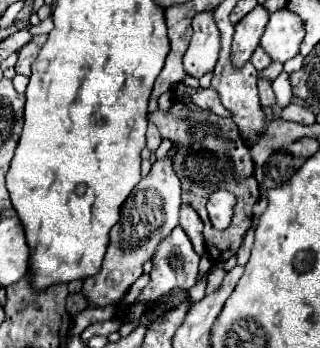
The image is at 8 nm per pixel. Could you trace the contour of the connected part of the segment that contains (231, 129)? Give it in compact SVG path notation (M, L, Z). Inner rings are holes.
M174 102L174 106L168 112L160 112L156 110L154 114L148 116L150 122L154 122L162 134L162 138L170 138L174 140L174 170L182 182L182 202L190 204L202 218L204 222L204 240L208 246L208 254L214 262L224 262L226 256L234 256L236 250L240 248L250 224L252 224L252 204L258 202L260 198L260 188L258 182L254 178L254 162L250 158L250 148L240 140L240 134L236 130L236 124L232 122L232 118L220 118L216 114L212 114L210 110L202 110L196 104L180 104ZM216 188L226 188L230 192L236 194L238 204L234 208L234 216L232 216L232 224L222 230L216 232L212 230L210 222L208 222L208 214L206 214L206 200L208 194Z

